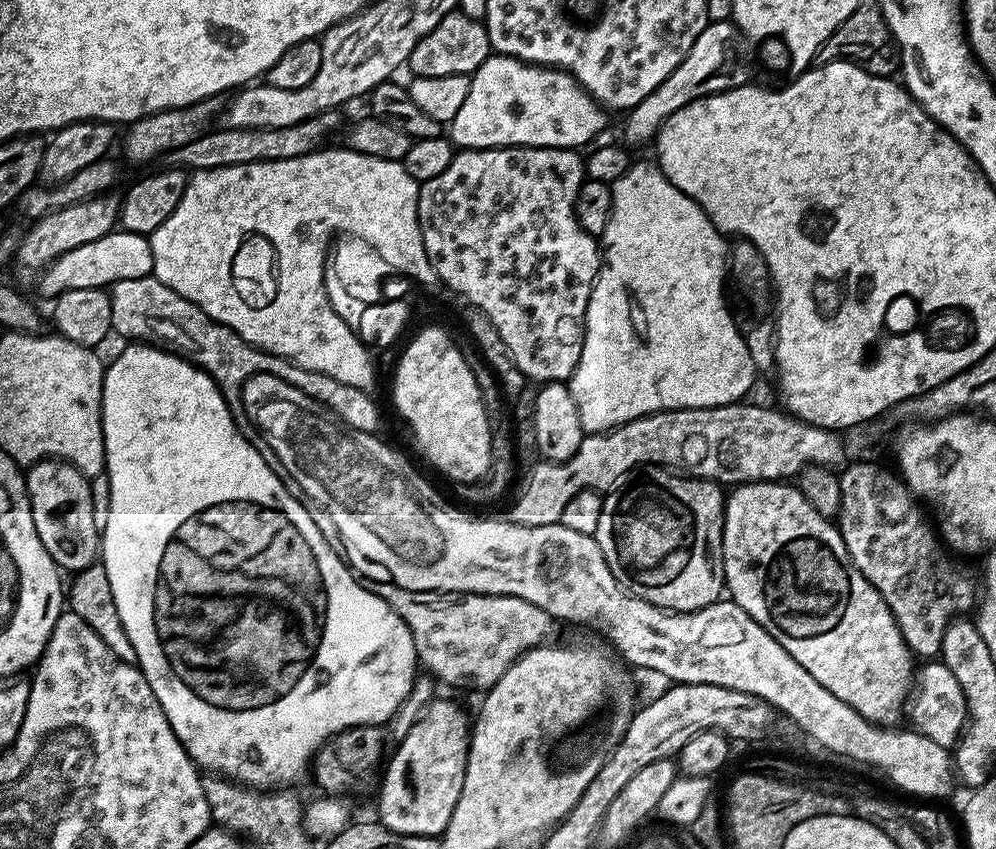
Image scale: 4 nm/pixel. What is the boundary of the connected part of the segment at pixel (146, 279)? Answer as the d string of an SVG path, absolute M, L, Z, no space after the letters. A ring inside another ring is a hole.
M128 274L125 280L117 282L110 288L110 318L112 319L112 332L115 335L128 336L129 341L153 344L155 348L163 348L166 352L173 352L175 356L181 356L183 360L191 360L198 368L204 369L211 376L215 384L220 387L220 393L228 404L230 414L234 422L243 430L244 437L256 447L258 454L274 470L274 474L286 486L290 495L301 495L298 482L282 466L278 454L266 442L255 428L249 426L248 415L242 402L242 386L254 373L263 372L269 367L269 353L260 351L253 344L248 344L234 330L230 330L224 324L220 324L200 309L194 302L182 298L170 286L156 279L151 274Z

